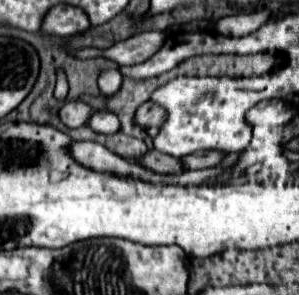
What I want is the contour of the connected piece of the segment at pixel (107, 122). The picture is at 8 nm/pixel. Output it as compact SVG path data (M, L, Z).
M96 112L90 118L88 128L98 134L116 134L116 132L120 132L120 120L112 112Z

